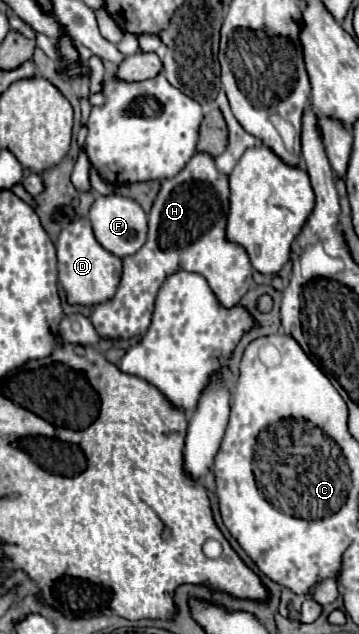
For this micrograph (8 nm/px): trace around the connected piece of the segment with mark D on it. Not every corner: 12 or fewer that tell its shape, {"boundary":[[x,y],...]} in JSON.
{"boundary":[[88,220],[60,232],[58,280],[68,304],[114,296],[122,260]]}

